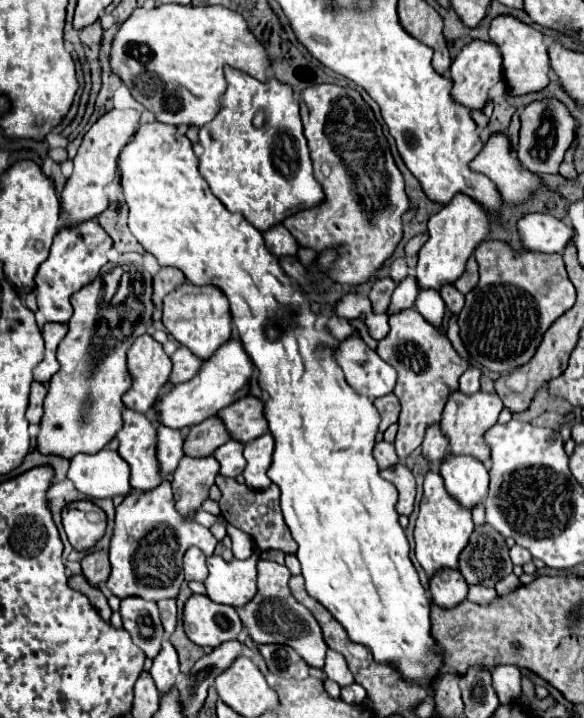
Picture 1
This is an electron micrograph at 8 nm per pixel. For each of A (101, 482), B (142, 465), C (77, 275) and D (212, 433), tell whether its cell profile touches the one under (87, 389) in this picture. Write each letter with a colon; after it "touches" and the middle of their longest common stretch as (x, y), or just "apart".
A: touches (88, 452)
B: touches (122, 422)
C: touches (78, 290)
D: apart

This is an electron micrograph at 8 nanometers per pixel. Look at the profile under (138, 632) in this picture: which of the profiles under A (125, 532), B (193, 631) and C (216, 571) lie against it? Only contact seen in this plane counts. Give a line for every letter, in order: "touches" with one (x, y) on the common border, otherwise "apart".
A: touches (139, 596)
B: apart
C: apart

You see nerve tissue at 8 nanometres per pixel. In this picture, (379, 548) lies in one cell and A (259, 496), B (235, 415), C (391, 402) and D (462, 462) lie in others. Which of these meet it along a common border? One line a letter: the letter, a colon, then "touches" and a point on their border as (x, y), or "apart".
A: touches (283, 517)
B: touches (265, 416)
C: touches (378, 413)
D: apart

